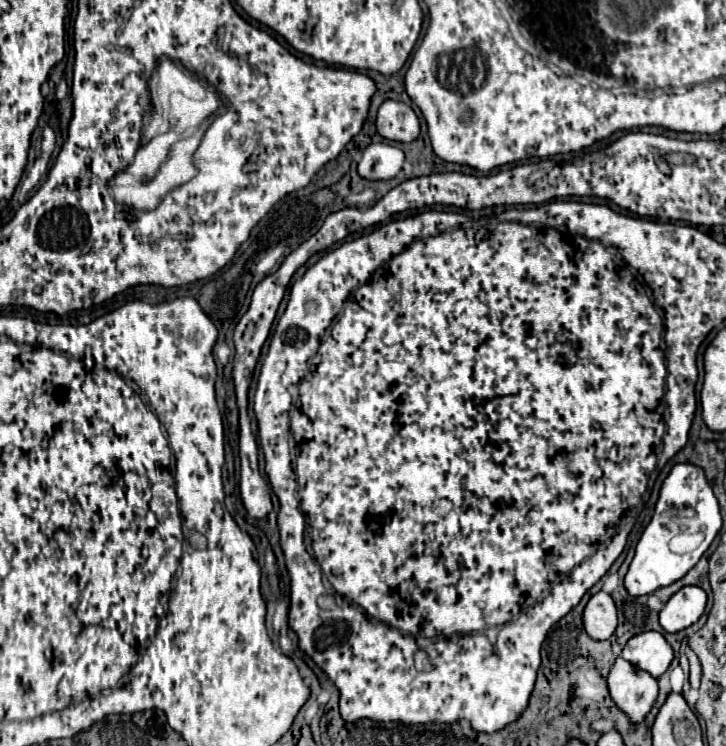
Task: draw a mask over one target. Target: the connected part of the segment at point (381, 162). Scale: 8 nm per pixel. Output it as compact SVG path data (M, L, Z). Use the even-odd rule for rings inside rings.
M372 143L364 149L364 157L358 163L358 173L364 179L380 181L392 179L402 171L404 153L388 143Z

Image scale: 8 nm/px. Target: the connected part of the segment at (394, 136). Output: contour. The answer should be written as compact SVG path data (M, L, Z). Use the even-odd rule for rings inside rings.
M384 101L378 109L376 129L384 139L410 143L420 135L420 121L412 107L402 101Z

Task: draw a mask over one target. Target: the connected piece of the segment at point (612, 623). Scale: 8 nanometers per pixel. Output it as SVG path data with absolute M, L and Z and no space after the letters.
M598 591L584 609L584 629L592 639L608 639L616 629L616 605L612 595Z

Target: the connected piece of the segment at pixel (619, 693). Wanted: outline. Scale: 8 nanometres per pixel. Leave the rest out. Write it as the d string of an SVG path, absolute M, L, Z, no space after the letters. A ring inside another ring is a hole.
M618 657L608 675L608 687L614 703L628 713L630 721L640 723L658 697L658 681L648 671L636 671L632 663Z

